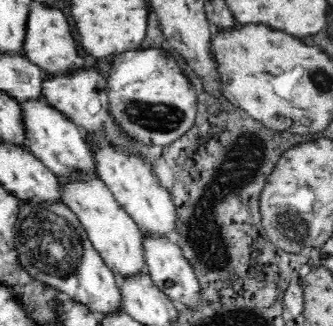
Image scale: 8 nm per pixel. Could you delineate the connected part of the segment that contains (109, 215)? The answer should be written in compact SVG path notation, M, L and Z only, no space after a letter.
M74 166L66 173L56 174L59 181L59 198L76 213L82 225L88 232L94 247L112 266L116 275L134 273L143 270L145 265L142 259L142 244L138 233L139 225L136 220L124 209L108 185L94 169L85 169L85 166Z

